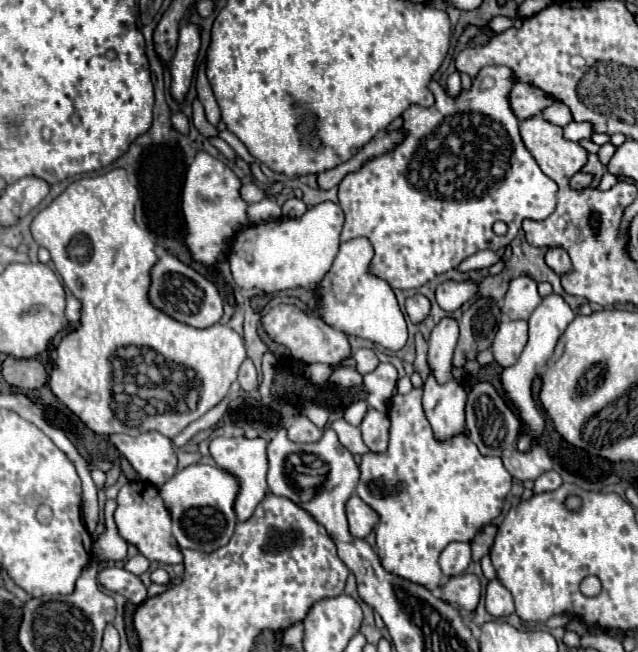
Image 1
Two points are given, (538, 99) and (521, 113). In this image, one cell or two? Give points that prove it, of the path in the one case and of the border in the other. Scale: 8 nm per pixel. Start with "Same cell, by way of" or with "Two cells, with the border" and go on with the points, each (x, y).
Same cell, by way of (530, 108)

